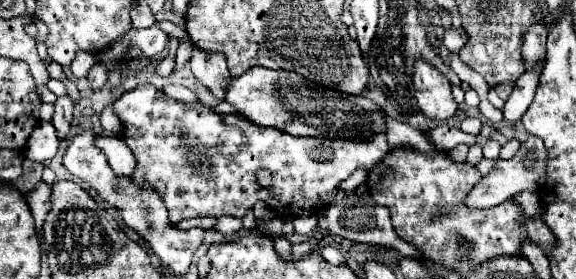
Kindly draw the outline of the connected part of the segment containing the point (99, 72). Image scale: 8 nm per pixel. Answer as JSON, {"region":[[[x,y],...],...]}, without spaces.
{"region":[[[96,64],[96,66],[90,70],[90,74],[88,74],[88,80],[90,80],[90,84],[92,84],[92,88],[94,88],[94,90],[100,90],[100,88],[106,84],[106,80],[108,80],[106,66],[102,66],[102,64]]]}

